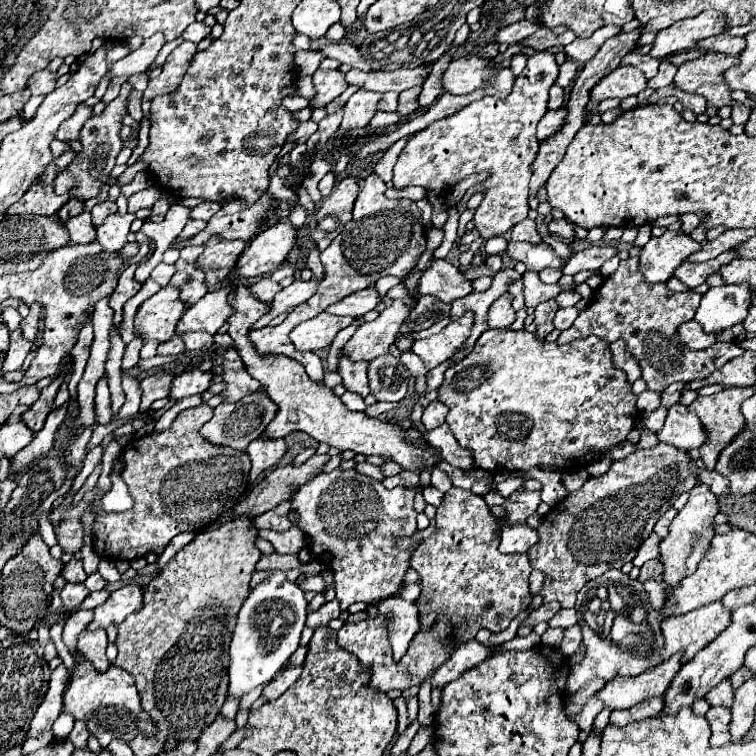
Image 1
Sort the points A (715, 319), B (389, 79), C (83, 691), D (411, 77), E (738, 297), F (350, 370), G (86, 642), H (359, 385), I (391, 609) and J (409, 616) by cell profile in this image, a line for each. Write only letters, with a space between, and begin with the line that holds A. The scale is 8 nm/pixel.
A E
B D
C
F H
G
I J

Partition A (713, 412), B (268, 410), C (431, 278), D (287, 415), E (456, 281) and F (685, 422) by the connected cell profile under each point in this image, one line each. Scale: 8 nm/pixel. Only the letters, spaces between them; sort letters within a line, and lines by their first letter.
A
B
C E
D
F

